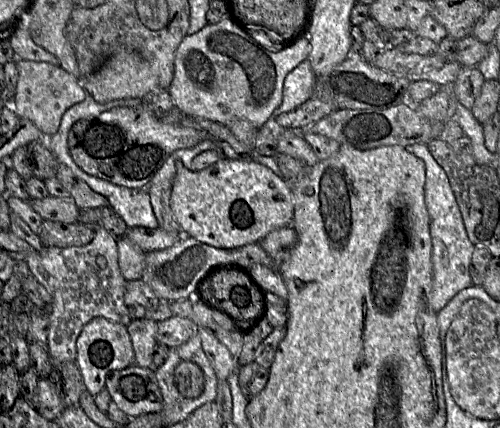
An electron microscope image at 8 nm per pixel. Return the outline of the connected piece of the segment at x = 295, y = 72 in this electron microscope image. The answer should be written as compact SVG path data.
M308 58L290 71L284 80L282 103L274 110L269 121L275 121L281 113L294 110L305 103L313 94L315 78Z

